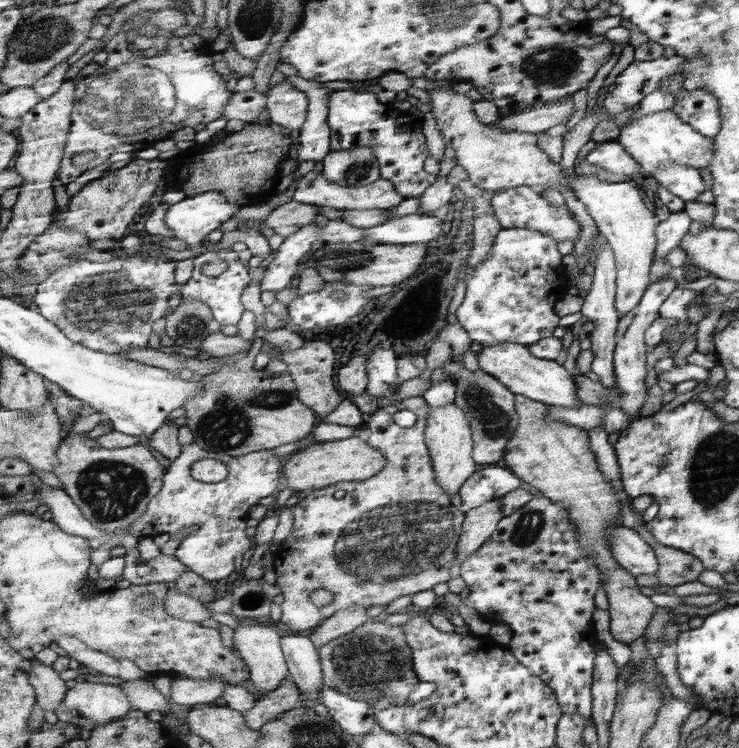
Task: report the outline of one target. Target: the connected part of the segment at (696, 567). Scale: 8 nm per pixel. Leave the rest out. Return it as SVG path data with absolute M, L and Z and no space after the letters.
M658 542L651 547L655 550L659 564L655 575L662 585L672 587L685 582L694 582L705 569L702 561L693 554Z

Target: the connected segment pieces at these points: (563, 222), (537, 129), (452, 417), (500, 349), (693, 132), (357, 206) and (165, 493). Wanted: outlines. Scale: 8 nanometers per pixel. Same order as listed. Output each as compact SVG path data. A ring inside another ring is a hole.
M528 186L507 189L504 191L496 191L490 200L494 214L500 222L502 228L526 228L544 233L546 236L551 236L554 240L562 242L574 242L578 240L580 234L580 224L570 214L567 206L564 208L556 208L550 202L542 198L539 189Z
M569 95L564 99L544 103L540 107L526 109L512 116L500 117L491 124L508 132L530 132L538 135L557 124L566 123L573 112L574 103L572 95Z
M454 402L445 407L430 407L428 424L424 428L424 436L432 456L432 464L436 472L436 480L447 490L449 495L455 495L459 488L476 472L476 462L472 462L473 433L468 426L467 414Z
M512 342L494 346L476 346L480 369L503 382L515 395L531 397L532 400L562 408L574 408L581 404L577 395L577 382L561 360L537 357L527 345Z
M672 109L653 112L625 123L621 127L617 141L648 175L652 175L656 169L668 167L672 163L686 165L686 167L692 167L698 171L706 170L710 165L710 160L714 157L712 138L703 136L703 133L680 120Z
M319 166L297 181L298 188L296 188L296 192L292 196L293 200L304 204L316 204L316 206L328 207L331 210L395 210L405 200L394 189L394 186L388 180L384 180L384 178L378 178L376 182L372 182L368 186L362 186L362 188L344 188L340 184L328 182L324 178L322 169Z
M194 441L182 445L180 454L171 462L163 476L160 492L148 501L146 510L129 524L129 533L136 538L154 537L157 534L174 534L187 526L200 526L188 533L178 545L174 556L207 581L222 581L234 572L234 560L250 550L246 536L248 510L261 498L274 494L280 486L282 460L271 450L261 450L244 456L209 451ZM202 458L216 458L229 470L226 478L216 483L204 483L190 475L190 465Z

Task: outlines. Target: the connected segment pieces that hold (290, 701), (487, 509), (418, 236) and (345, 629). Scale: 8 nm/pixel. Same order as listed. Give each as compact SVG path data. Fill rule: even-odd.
M292 678L276 688L276 691L268 695L259 696L256 705L250 711L243 714L247 720L247 725L253 729L260 729L271 720L278 718L291 709L296 709L301 705L301 695Z
M500 499L489 500L478 508L466 511L465 516L463 536L457 547L460 560L475 553L495 531L503 517Z
M417 212L400 218L390 218L390 221L382 225L366 229L363 238L371 238L378 244L423 245L440 236L442 224L443 222L436 216Z
M365 606L345 608L336 612L331 618L324 620L323 624L316 627L313 635L309 636L314 647L319 650L328 642L356 631L356 628L364 625L364 622L371 620L366 614L366 609Z

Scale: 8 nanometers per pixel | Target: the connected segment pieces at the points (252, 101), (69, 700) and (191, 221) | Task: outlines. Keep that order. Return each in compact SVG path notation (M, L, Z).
M257 90L233 93L225 104L223 118L226 120L243 120L246 124L256 125L258 116L266 108L267 98Z
M84 680L78 682L75 688L68 689L66 697L58 705L55 714L64 724L76 725L81 729L92 731L98 726L110 724L117 718L123 718L132 710L132 704L130 704L126 692L122 692L122 688L119 686L93 684Z
M204 192L188 197L182 202L169 206L164 217L166 226L175 232L172 238L185 240L189 250L203 247L204 236L232 219L241 207L228 204L218 192Z

